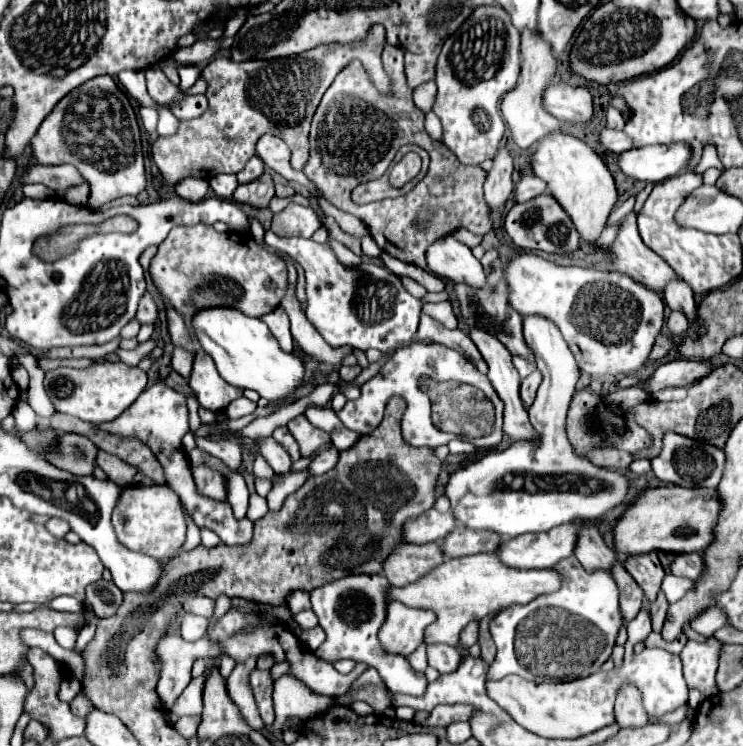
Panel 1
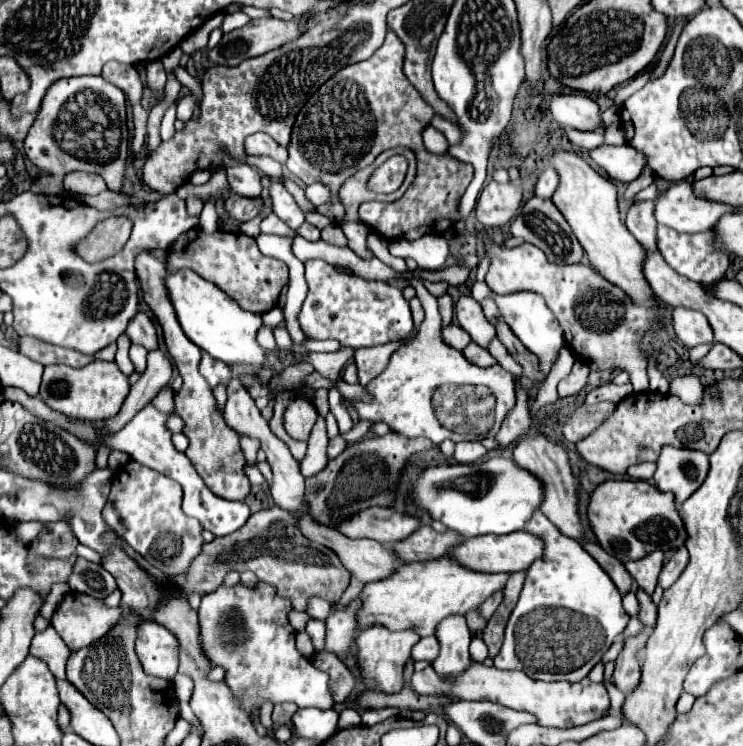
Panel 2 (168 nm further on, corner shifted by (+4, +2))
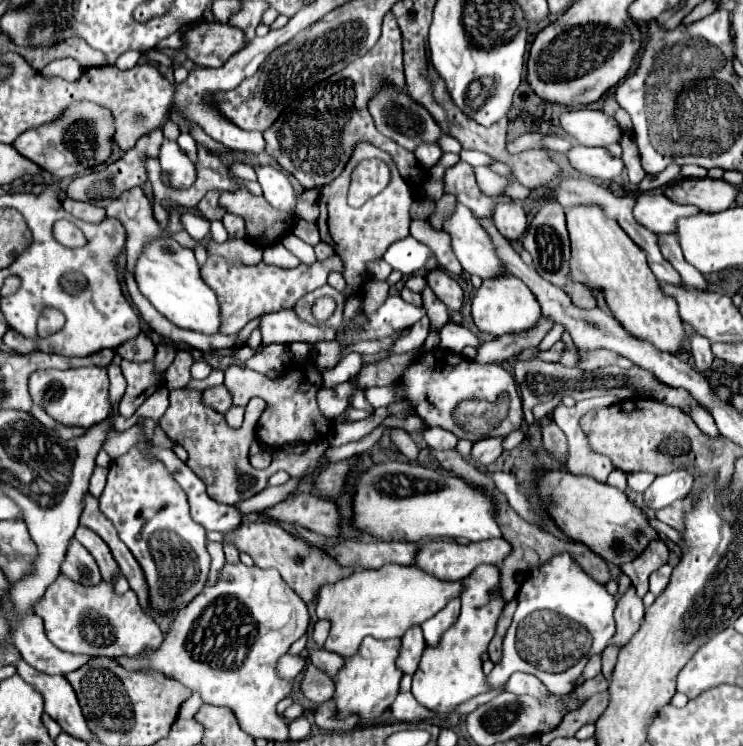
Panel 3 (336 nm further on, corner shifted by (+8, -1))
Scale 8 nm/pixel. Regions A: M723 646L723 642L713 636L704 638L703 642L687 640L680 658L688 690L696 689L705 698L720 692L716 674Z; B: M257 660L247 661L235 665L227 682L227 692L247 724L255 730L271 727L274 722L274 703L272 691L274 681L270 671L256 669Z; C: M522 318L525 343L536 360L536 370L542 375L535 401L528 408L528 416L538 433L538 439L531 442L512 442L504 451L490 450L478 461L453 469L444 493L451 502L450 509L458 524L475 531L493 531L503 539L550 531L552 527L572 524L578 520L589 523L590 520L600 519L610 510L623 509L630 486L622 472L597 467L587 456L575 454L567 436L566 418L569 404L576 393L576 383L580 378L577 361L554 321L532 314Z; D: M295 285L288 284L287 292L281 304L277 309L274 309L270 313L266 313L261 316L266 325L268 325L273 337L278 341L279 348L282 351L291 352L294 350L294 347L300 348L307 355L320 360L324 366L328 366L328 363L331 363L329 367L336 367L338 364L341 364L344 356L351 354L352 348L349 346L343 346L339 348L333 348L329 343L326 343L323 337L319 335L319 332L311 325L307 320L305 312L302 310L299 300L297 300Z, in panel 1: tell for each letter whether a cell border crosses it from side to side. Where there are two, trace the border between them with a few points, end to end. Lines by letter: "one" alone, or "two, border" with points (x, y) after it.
A: one
B: two, border (255, 668), (250, 673), (249, 684), (257, 712), (267, 725)
C: one
D: two, border (280, 305), (289, 320), (291, 339), (295, 346)

